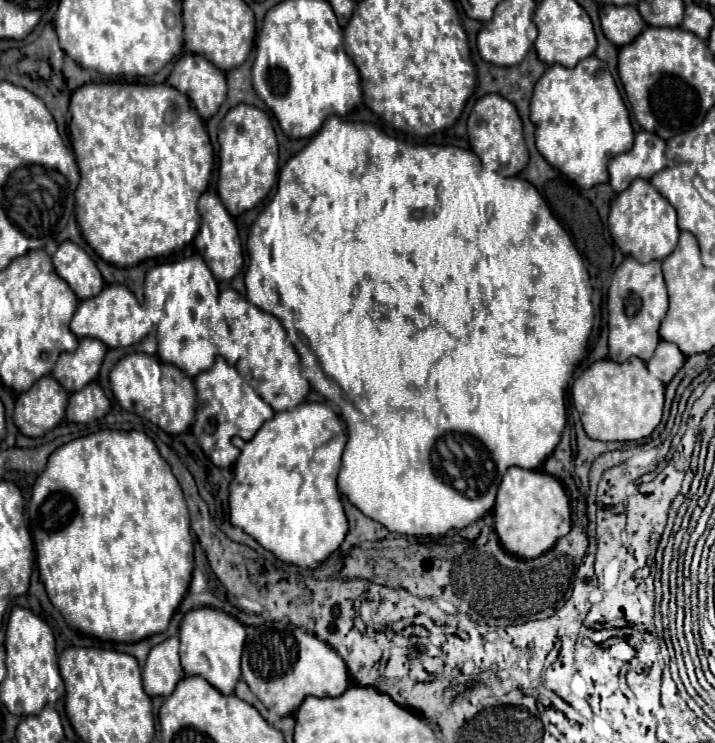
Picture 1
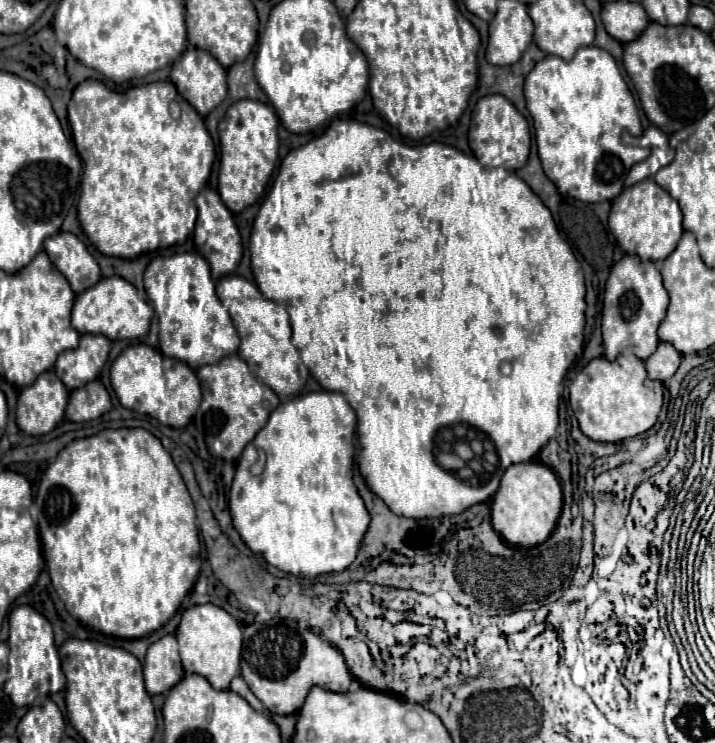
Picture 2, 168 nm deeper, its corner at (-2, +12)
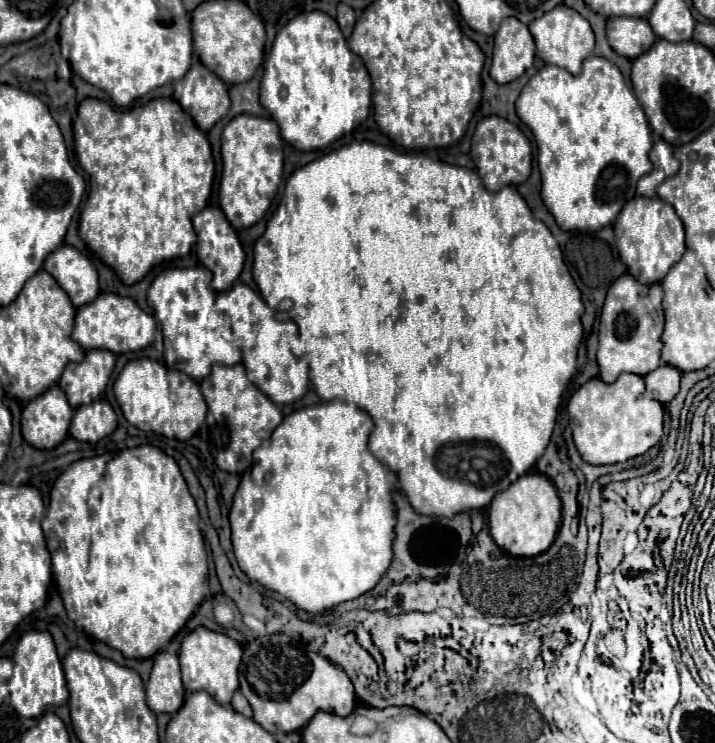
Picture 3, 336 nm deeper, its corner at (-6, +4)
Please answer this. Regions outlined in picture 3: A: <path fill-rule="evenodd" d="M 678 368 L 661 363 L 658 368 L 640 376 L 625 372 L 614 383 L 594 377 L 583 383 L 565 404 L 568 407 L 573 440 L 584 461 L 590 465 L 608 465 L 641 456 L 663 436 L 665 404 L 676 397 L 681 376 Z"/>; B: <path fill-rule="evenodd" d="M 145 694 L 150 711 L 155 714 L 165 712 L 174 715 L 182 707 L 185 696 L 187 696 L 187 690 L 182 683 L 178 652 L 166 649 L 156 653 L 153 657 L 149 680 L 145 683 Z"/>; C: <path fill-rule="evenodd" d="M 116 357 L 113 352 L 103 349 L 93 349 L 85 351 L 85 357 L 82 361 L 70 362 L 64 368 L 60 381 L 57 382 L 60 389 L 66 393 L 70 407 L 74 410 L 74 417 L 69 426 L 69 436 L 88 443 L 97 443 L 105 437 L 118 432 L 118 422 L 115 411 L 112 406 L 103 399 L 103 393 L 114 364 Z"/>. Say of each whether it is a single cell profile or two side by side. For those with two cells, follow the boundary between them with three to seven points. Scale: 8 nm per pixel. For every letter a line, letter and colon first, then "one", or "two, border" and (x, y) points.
A: two, border (643, 376), (644, 392), (664, 405)
B: one
C: two, border (101, 398), (87, 403), (74, 409)

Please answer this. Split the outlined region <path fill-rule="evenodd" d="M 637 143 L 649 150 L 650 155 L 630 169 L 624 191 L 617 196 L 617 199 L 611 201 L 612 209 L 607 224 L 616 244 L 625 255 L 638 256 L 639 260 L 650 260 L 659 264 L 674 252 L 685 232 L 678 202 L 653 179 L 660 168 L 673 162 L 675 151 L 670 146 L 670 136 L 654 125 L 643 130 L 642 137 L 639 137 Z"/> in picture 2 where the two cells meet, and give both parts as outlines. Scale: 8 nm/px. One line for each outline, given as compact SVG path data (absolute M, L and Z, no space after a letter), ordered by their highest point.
M654 125L643 130L642 137L639 137L637 143L649 150L650 155L630 169L625 187L630 187L647 178L653 179L660 168L668 166L674 160L675 151L670 146L670 136Z
M647 178L625 187L621 195L611 203L612 209L607 224L616 244L625 255L638 256L639 260L650 260L659 264L674 252L685 232L683 215L678 202L666 190L660 188L654 179Z

